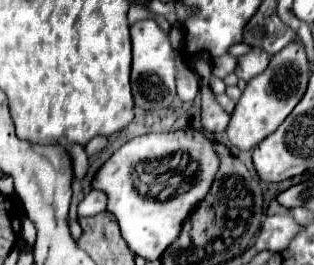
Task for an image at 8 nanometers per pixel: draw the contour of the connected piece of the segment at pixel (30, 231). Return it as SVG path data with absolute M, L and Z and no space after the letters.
M29 218L23 222L23 230L21 230L21 236L25 238L25 242L27 242L27 248L33 248L33 246L35 246L37 228L35 228L35 224L33 224Z

